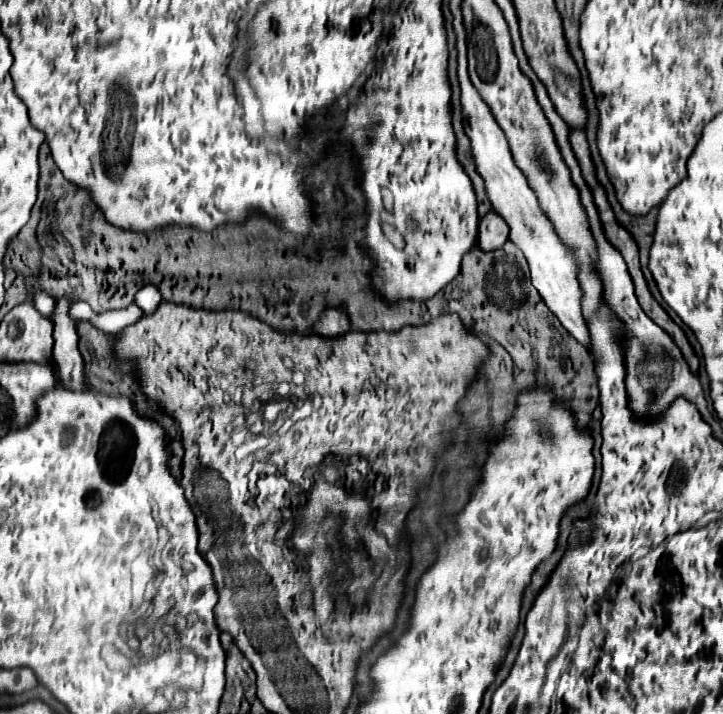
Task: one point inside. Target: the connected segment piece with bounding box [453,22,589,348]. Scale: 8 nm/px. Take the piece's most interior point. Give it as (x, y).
(554, 276)

